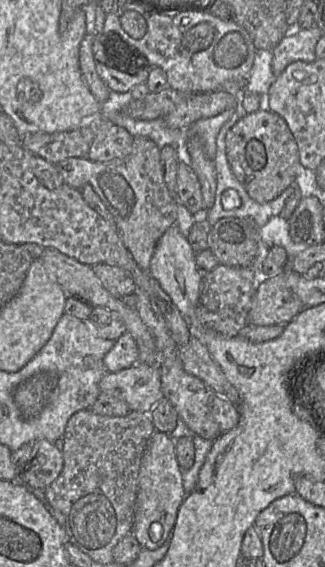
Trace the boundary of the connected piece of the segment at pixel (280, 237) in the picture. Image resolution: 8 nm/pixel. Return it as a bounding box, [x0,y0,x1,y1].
[256,215,309,268]

